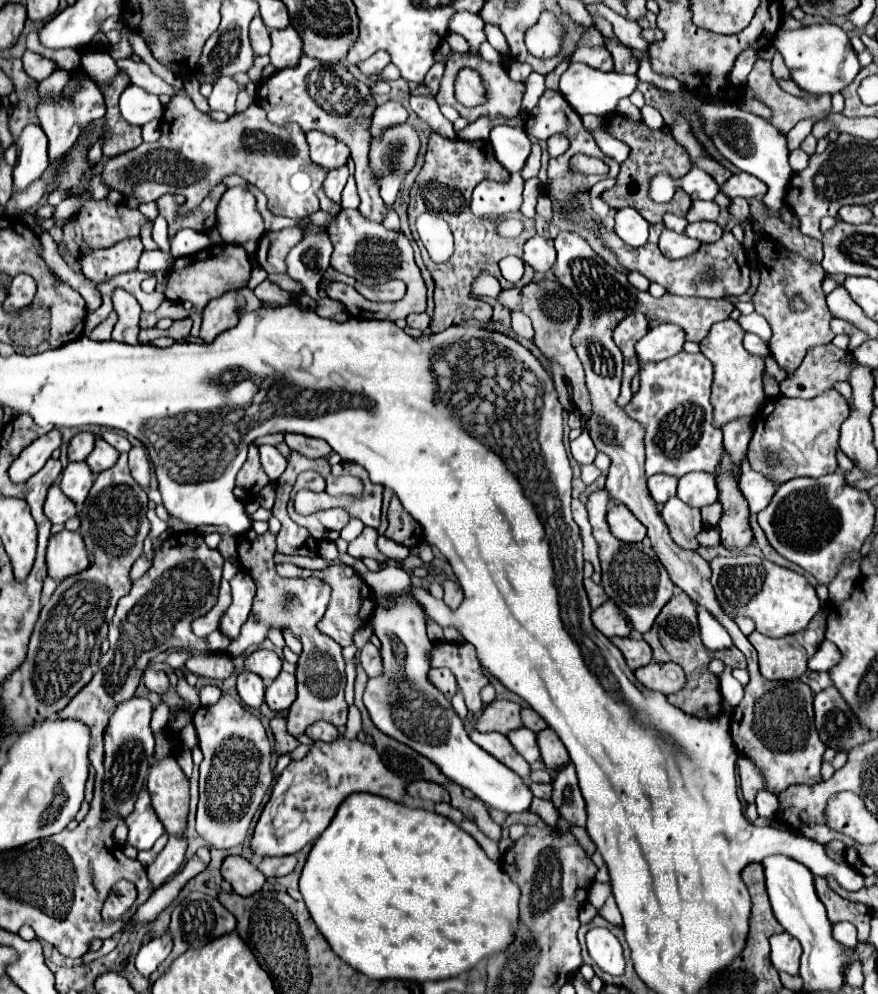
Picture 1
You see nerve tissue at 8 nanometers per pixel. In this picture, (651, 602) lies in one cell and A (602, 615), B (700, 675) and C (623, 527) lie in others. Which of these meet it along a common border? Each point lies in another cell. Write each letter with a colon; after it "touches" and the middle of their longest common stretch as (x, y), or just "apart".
A: touches (623, 613)
B: touches (659, 613)
C: touches (613, 534)

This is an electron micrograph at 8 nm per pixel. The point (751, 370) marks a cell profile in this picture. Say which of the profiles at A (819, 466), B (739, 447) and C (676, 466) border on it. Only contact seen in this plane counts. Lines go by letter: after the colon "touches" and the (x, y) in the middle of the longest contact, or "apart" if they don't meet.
A: touches (760, 407)
B: touches (736, 419)
C: touches (710, 389)

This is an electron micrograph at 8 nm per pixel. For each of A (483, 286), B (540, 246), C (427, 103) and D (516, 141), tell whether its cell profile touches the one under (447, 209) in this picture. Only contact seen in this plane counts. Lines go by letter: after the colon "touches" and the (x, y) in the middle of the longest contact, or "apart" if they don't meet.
A: touches (477, 276)
B: touches (522, 248)
C: touches (443, 136)
D: touches (495, 157)

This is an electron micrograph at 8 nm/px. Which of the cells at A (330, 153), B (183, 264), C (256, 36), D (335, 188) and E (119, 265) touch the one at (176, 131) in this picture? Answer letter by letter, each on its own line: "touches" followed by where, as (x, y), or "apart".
A: touches (310, 155)
B: apart
C: apart
D: touches (324, 179)
E: apart

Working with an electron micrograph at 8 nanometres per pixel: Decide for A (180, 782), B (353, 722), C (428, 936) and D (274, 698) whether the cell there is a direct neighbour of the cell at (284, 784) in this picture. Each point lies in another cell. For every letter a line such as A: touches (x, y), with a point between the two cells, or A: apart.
A: apart
B: touches (348, 738)
C: touches (350, 795)
D: apart

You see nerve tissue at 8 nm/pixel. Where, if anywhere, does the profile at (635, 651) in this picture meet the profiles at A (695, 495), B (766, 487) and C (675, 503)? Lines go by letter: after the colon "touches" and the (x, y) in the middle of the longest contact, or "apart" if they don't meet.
A: apart
B: apart
C: apart

